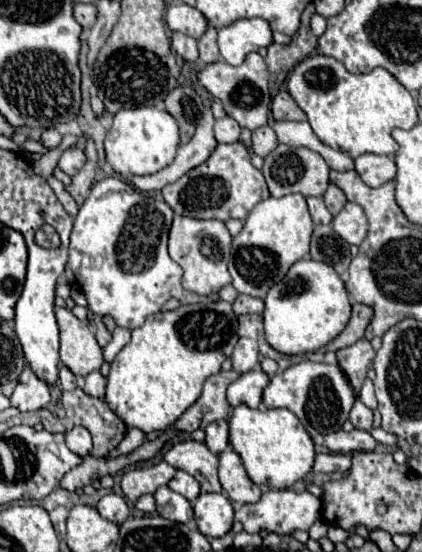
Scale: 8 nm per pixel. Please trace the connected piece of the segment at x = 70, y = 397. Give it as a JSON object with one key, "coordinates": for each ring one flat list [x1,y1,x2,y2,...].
{"coordinates":[[78,387,72,393,62,391,62,403,66,409,66,429,82,425,94,433,94,447,90,453,110,453,124,439,124,421,98,397,92,397]]}

